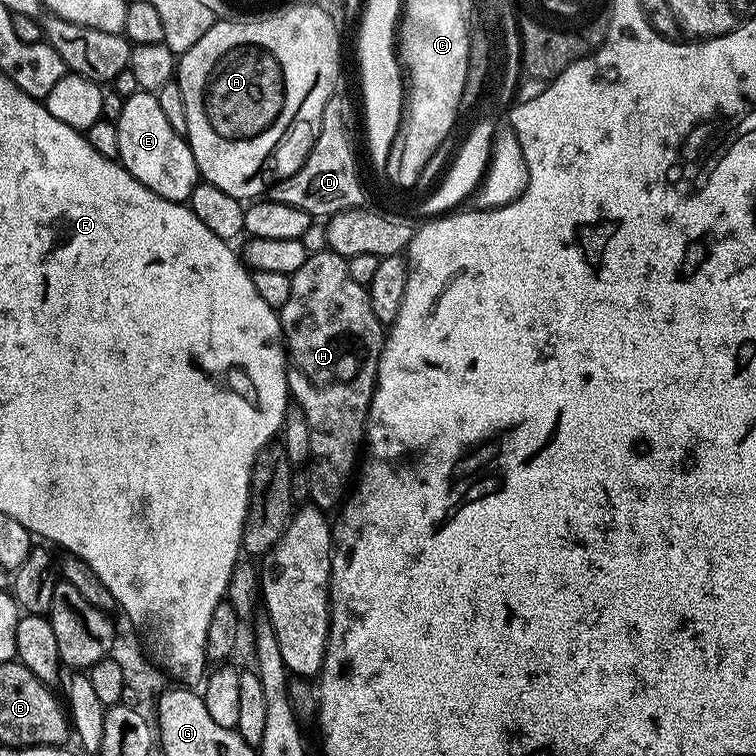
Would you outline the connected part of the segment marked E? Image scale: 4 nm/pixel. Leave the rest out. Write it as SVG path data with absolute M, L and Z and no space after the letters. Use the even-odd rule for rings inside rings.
M138 91L124 97L122 114L115 120L118 130L118 163L142 186L154 190L167 200L187 201L198 183L194 154L187 139L170 126L162 106L158 106L155 91Z

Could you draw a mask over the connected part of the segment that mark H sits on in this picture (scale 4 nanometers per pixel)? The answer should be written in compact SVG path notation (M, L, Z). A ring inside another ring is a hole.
M325 250L309 254L306 262L302 262L302 266L298 266L291 277L290 298L286 298L286 306L278 309L286 356L291 368L288 373L288 390L295 407L305 414L310 432L312 455L306 468L308 496L312 499L309 501L321 512L328 514L331 508L339 504L341 507L345 503L358 472L358 461L366 440L370 402L376 393L376 375L380 352L386 339L386 328L374 315L367 287L350 278L348 261L337 252Z

